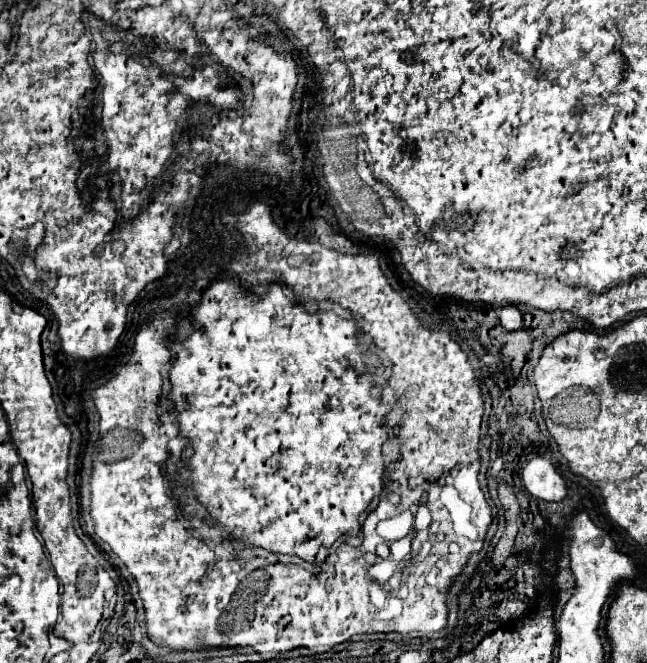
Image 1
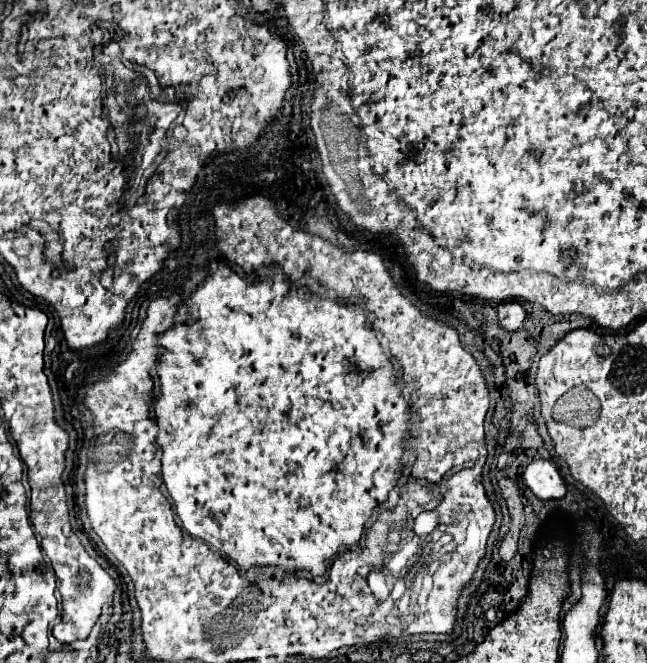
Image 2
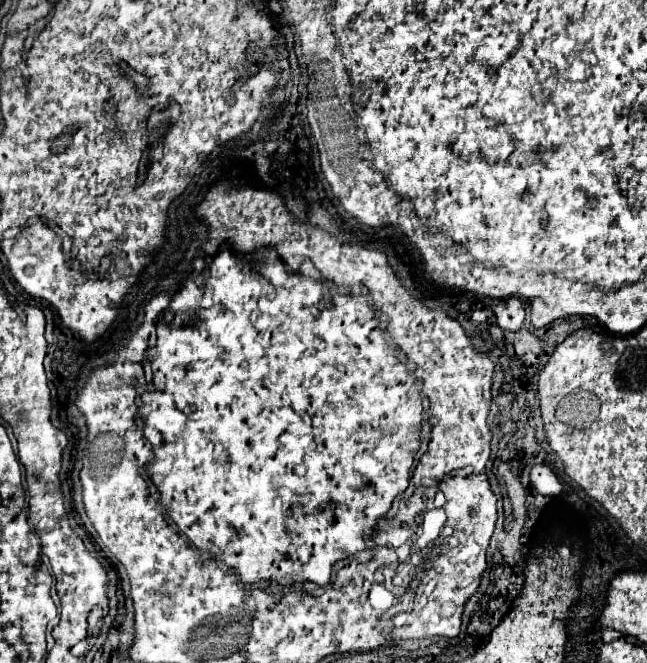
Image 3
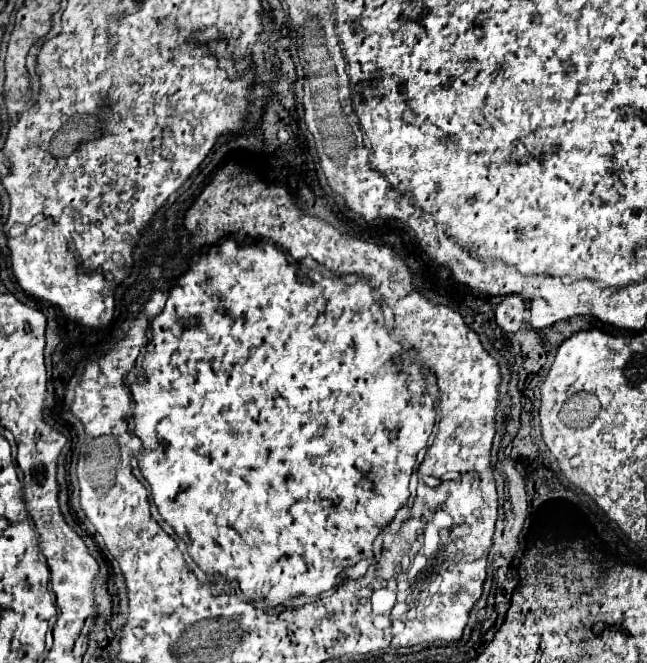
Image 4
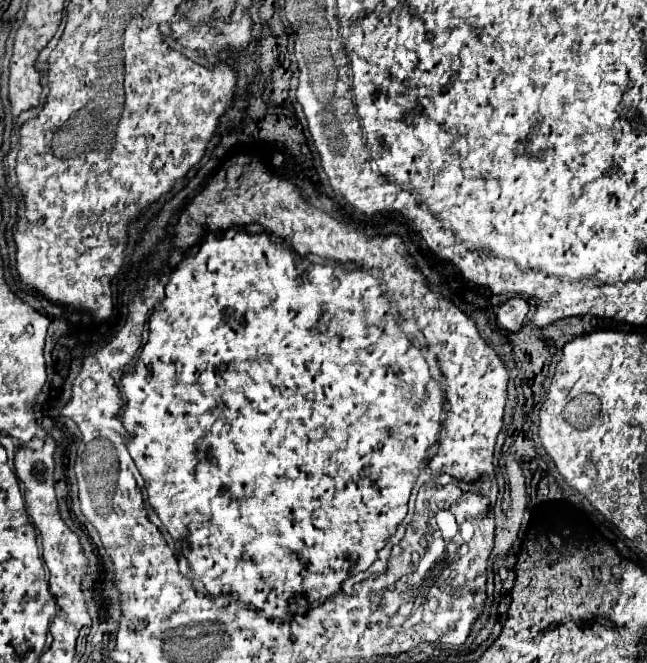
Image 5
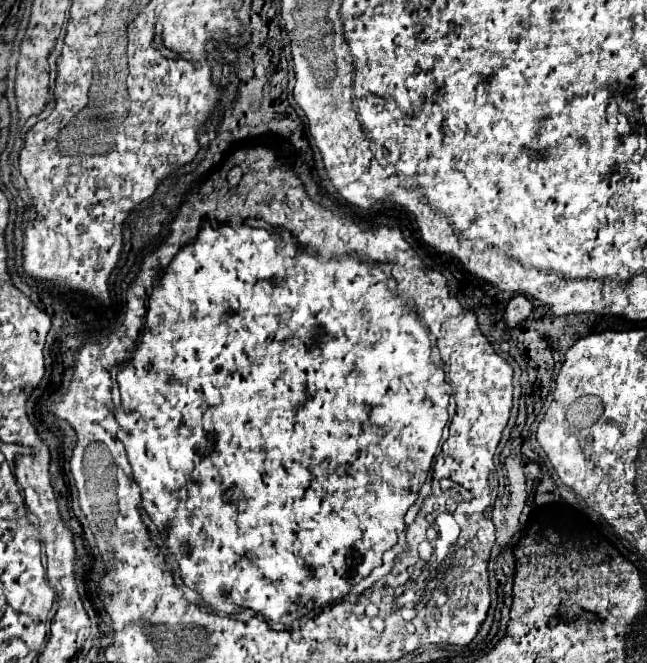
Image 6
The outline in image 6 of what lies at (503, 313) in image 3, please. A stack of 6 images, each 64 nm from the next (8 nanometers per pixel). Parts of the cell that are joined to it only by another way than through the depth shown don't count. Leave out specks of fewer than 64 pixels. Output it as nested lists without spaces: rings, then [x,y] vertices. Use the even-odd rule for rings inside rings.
[[[514,296],[504,312],[504,320],[508,326],[518,326],[532,312],[532,302],[526,296]]]

